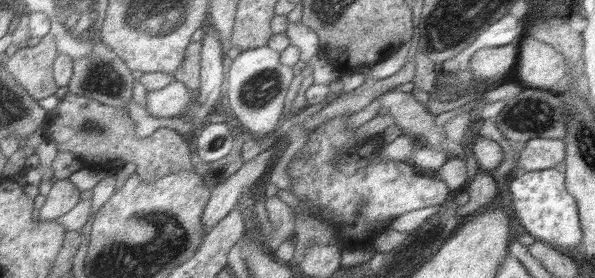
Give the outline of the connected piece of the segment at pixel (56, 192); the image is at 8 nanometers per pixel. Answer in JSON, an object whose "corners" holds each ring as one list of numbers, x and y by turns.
{"corners":[[69,179,55,181,51,185,51,191,49,191,41,211,39,211,39,217,43,219,43,223,47,223,49,219,57,219,57,217,73,211,73,207,81,203,79,195,81,195,81,191,75,189]]}

